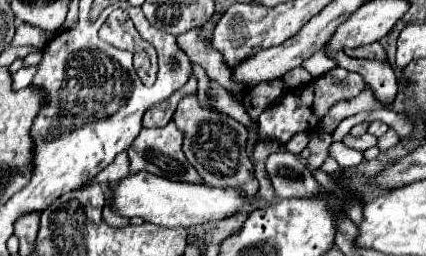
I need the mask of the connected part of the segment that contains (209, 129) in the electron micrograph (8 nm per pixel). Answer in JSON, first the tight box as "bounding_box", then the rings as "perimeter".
{"bounding_box":[173,91,257,195],"perimeter":[[[197,91],[191,95],[185,95],[179,101],[179,107],[173,115],[175,125],[185,133],[183,151],[189,163],[197,169],[201,179],[209,185],[217,187],[237,187],[239,191],[245,191],[247,195],[257,193],[257,179],[253,173],[253,165],[247,157],[245,143],[247,143],[247,131],[241,123],[235,119],[221,115],[217,111],[203,109],[197,101]]]}

